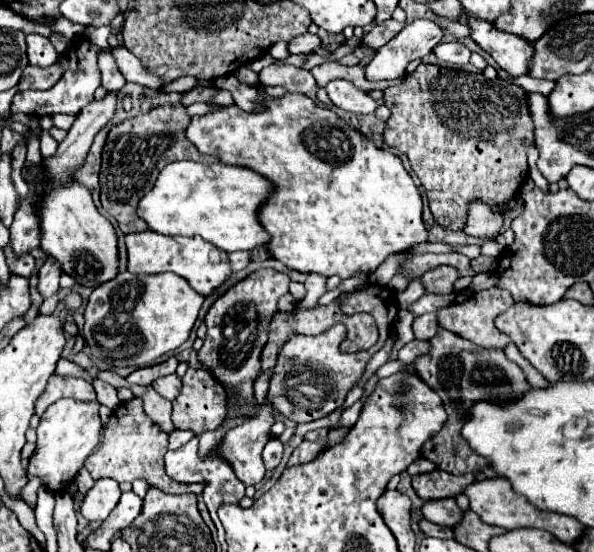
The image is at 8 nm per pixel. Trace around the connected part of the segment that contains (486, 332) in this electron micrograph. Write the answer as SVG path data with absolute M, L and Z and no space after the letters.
M491 287L491 289L485 289L485 291L479 291L479 293L473 293L465 303L461 305L451 305L451 307L445 307L445 309L439 309L437 315L441 317L441 327L459 335L459 337L465 337L467 341L479 345L479 347L501 347L505 349L511 339L507 335L501 335L499 329L495 327L495 317L503 311L507 311L509 307L513 307L513 297L503 291L503 289L497 289L497 287Z

